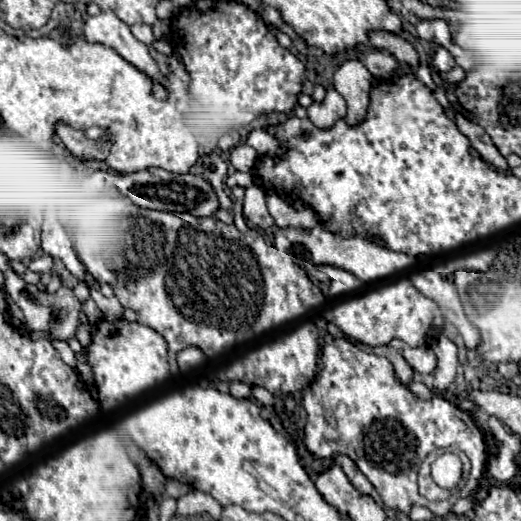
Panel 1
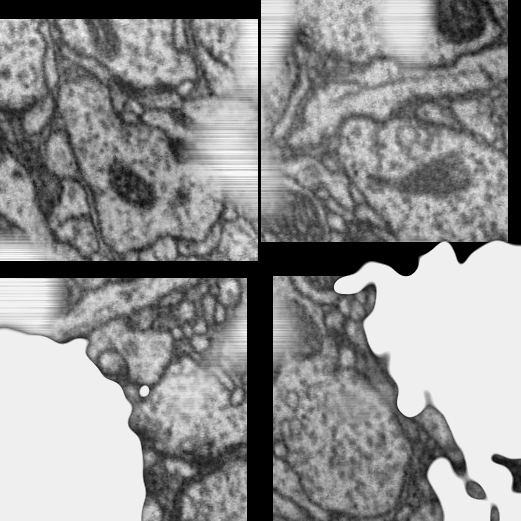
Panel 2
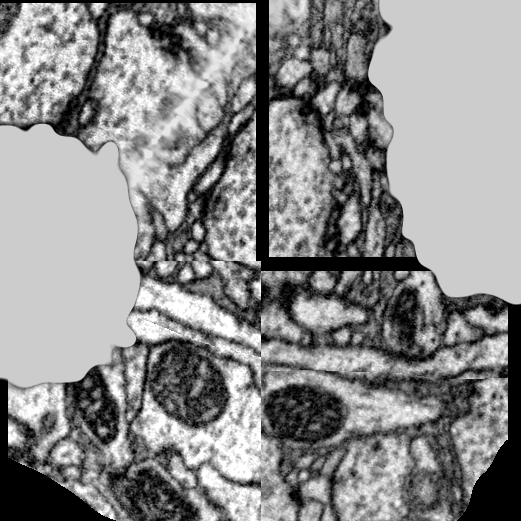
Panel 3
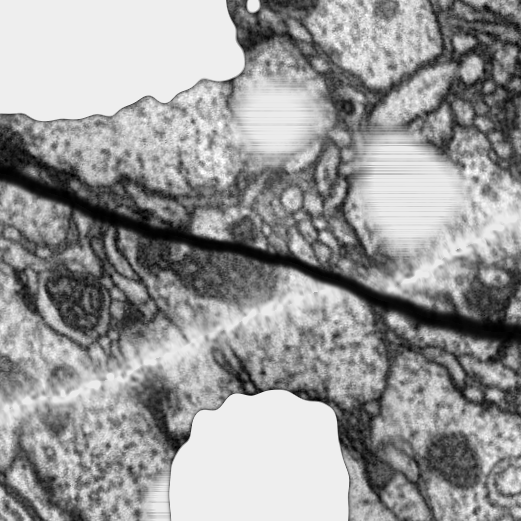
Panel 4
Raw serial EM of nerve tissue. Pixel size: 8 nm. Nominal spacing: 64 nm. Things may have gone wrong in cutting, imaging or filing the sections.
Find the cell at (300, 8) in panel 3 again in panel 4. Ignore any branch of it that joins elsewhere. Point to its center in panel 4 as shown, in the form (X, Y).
(399, 494)

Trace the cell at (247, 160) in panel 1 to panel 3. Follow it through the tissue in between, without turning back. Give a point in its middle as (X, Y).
(166, 264)

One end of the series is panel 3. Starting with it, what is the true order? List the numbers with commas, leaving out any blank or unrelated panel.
3, 2, 4, 1

